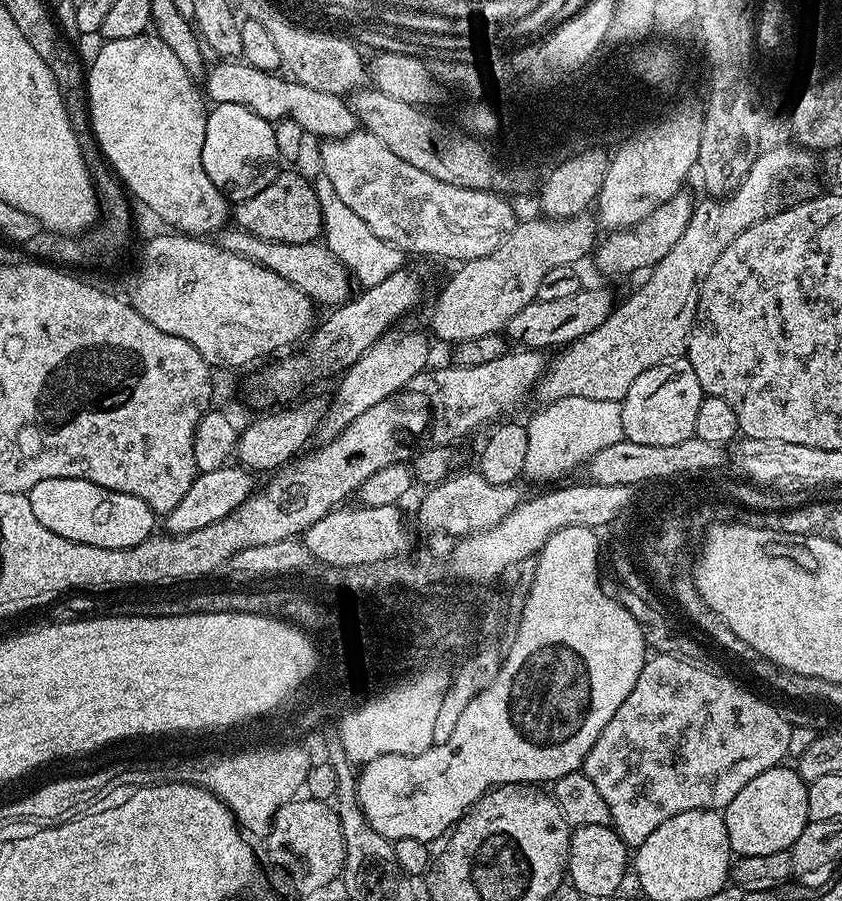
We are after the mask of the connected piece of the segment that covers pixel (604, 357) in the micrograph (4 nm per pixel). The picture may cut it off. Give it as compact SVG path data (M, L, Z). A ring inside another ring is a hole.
M791 143L780 144L777 148L764 148L761 153L761 156L759 154L753 159L750 170L729 196L708 198L703 201L705 204L697 203L693 207L692 217L686 226L686 234L682 234L682 238L678 238L678 242L670 246L670 254L662 257L643 277L644 285L637 292L630 293L621 305L619 303L613 307L612 313L608 315L606 322L602 322L602 326L598 326L598 330L590 330L590 334L586 334L581 340L575 340L567 345L559 353L561 356L553 364L551 361L547 365L546 375L538 388L541 401L551 402L562 398L592 398L602 402L623 401L630 386L634 386L634 378L638 378L638 374L659 364L675 361L685 351L688 335L696 317L700 281L710 270L710 266L714 266L718 254L722 254L722 250L726 250L726 246L730 246L730 242L734 242L734 238L738 238L742 230L764 219L769 211L768 199L782 180L791 172L808 172L812 168L813 153L807 148L793 146Z

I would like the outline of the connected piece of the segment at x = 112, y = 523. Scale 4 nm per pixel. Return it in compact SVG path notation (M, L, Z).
M46 478L46 482L38 482L38 486L26 495L30 510L34 510L34 518L38 518L46 530L54 530L54 534L74 542L110 550L138 546L146 537L153 535L155 528L152 527L158 520L157 513L152 512L142 498L106 490L82 478Z

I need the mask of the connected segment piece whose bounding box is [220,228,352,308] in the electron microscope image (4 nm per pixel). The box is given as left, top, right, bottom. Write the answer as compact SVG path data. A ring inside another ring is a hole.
M237 228L227 229L221 238L220 246L227 252L250 258L264 268L273 270L302 290L317 305L324 304L326 308L340 307L345 301L351 299L351 275L345 265L337 260L323 243L274 243Z

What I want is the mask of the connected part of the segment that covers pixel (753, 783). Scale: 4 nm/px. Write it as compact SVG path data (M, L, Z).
M777 766L750 778L734 802L723 809L726 834L737 857L769 856L775 852L788 852L792 844L808 825L808 784L789 766Z

